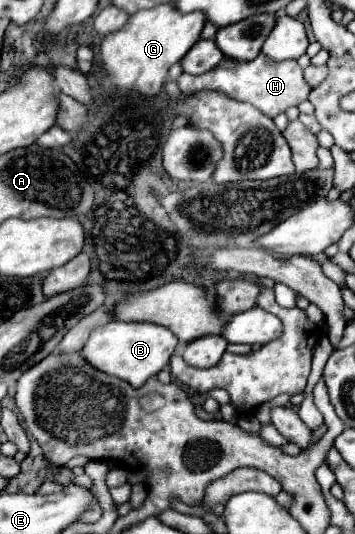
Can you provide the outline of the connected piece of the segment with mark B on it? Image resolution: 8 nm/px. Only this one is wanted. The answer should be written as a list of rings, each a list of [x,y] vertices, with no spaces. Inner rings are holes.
[[[117,320],[117,322],[109,322],[109,324],[93,330],[93,334],[89,336],[81,354],[97,370],[101,370],[109,376],[127,380],[133,388],[141,388],[151,376],[159,374],[165,368],[165,364],[169,362],[171,354],[177,348],[177,344],[179,344],[177,336],[159,324],[119,322]]]

